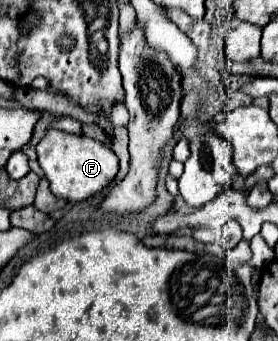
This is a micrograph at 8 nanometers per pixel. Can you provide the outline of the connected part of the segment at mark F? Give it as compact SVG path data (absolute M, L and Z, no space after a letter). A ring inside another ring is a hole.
M50 129L38 143L36 153L38 163L44 169L46 179L50 181L50 191L58 199L66 199L72 203L86 201L98 195L118 175L118 157L114 155L114 151L102 141L96 141L86 135L78 137L58 129Z

